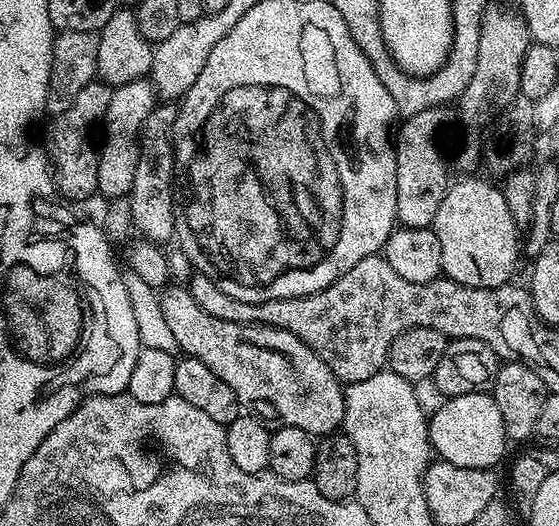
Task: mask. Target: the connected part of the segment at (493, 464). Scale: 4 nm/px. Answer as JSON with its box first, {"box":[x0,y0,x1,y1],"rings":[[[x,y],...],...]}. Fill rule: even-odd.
{"box":[427,391,509,471],"rings":[[[478,391],[452,395],[442,402],[435,412],[430,412],[427,424],[432,452],[442,462],[461,465],[461,469],[486,471],[498,468],[498,463],[502,461],[507,447],[509,448],[509,440],[505,433],[505,421],[501,421],[501,412],[492,395]]]}

